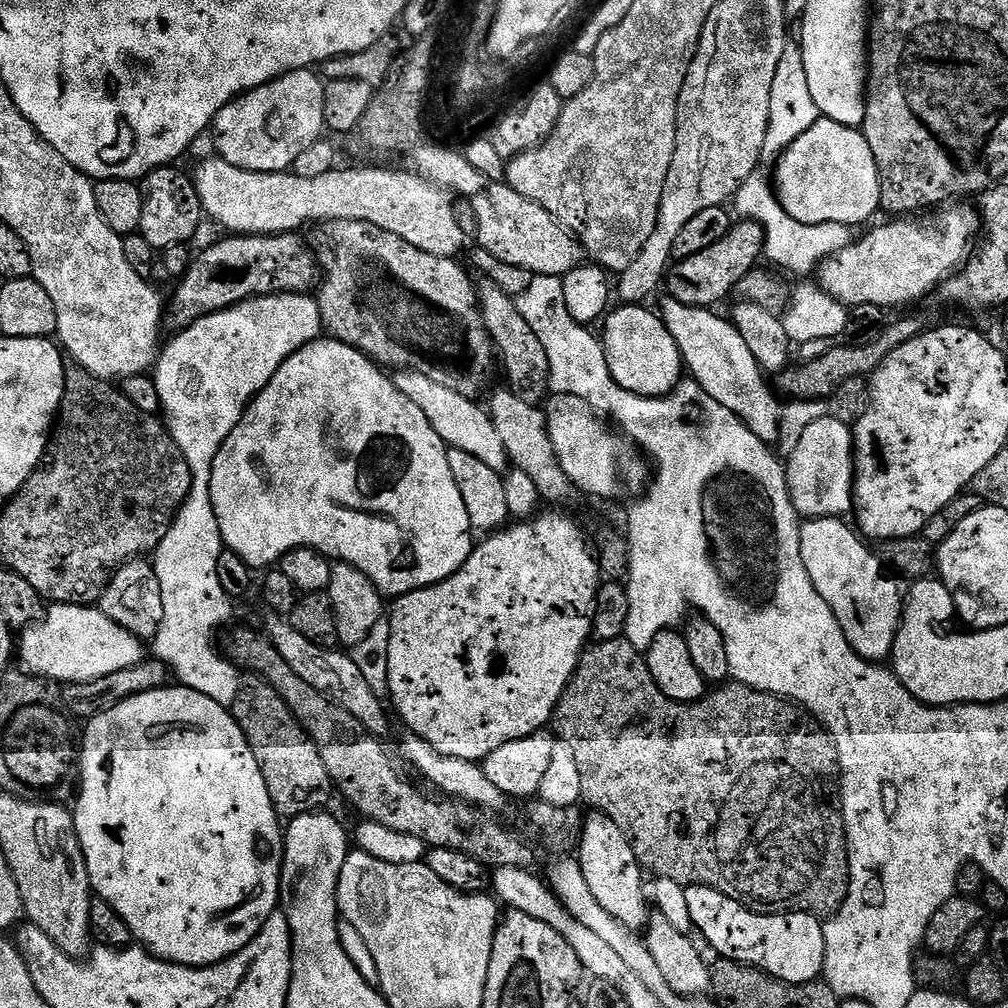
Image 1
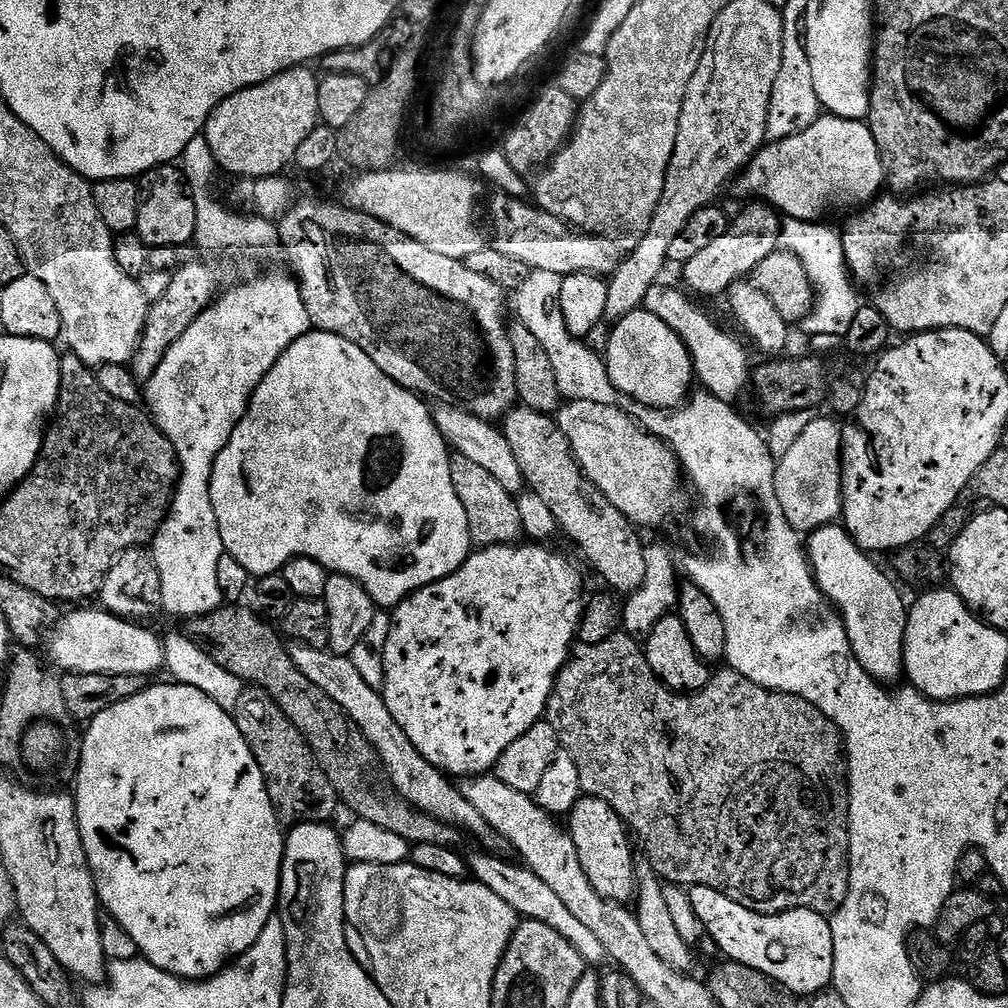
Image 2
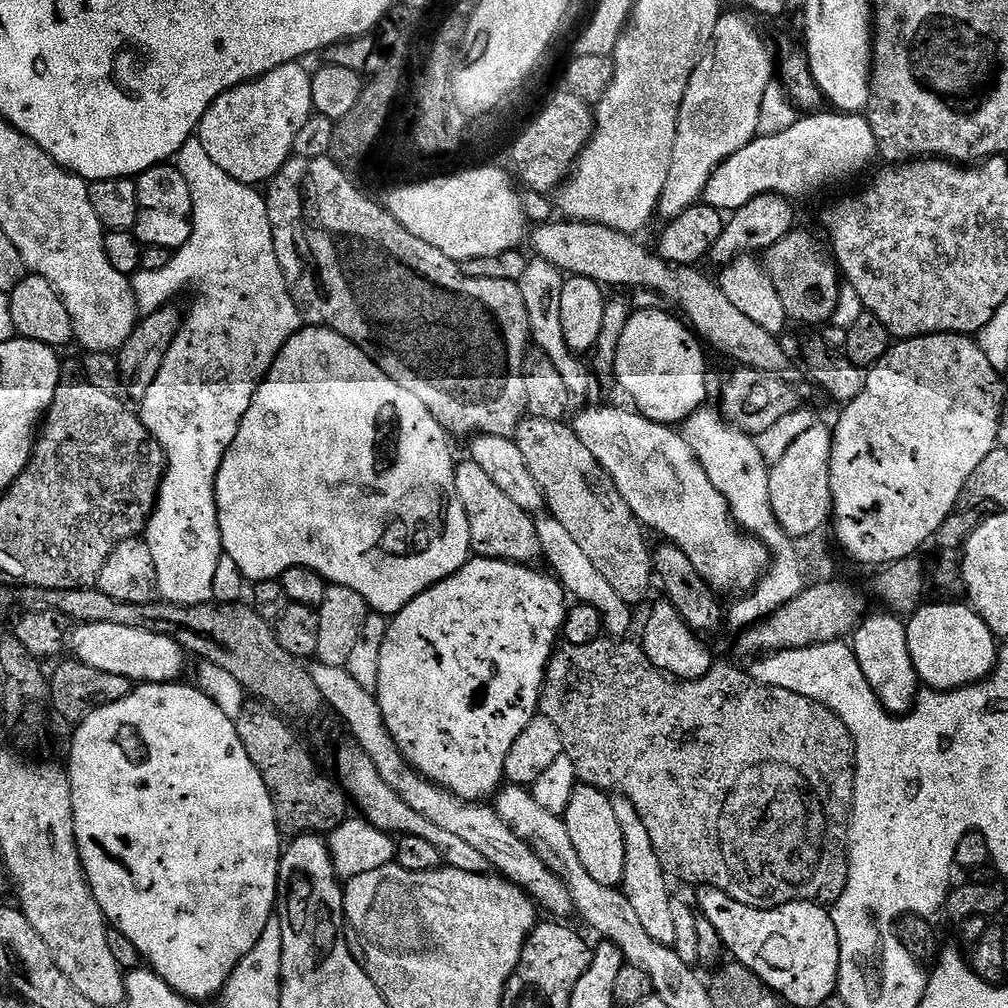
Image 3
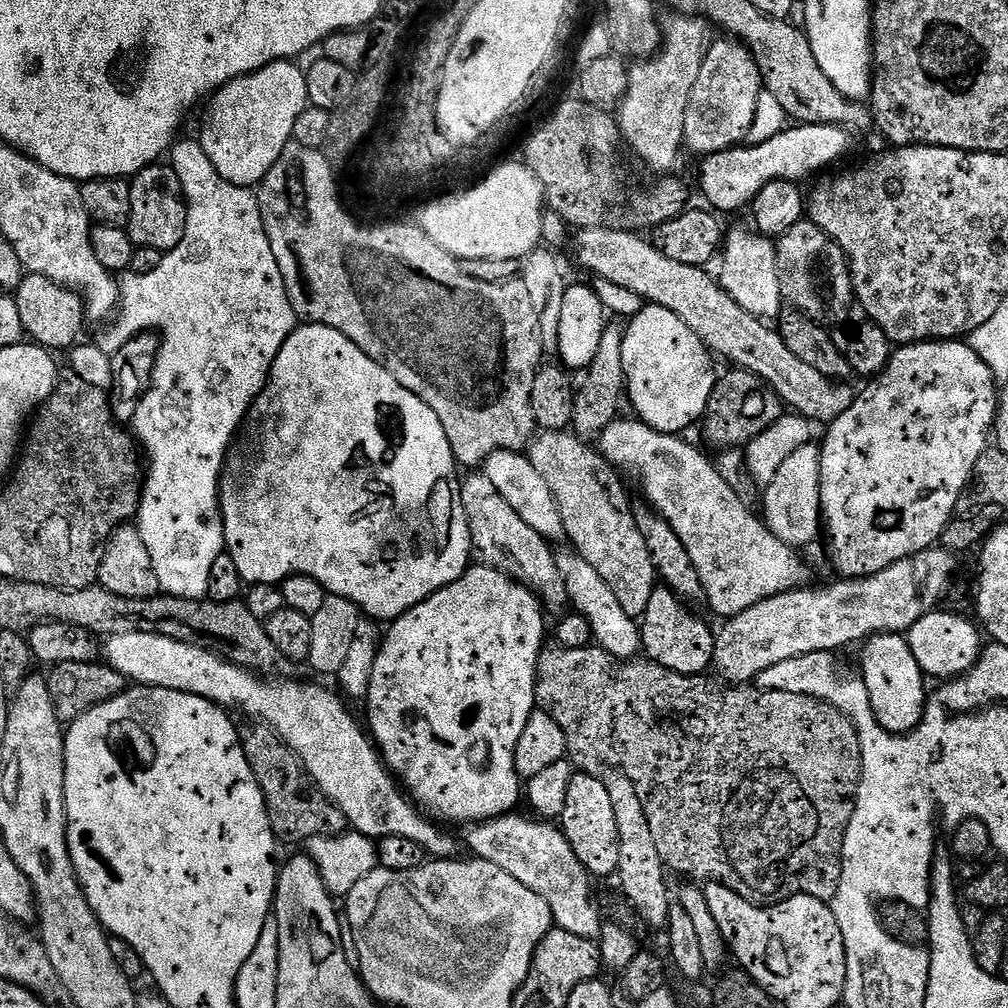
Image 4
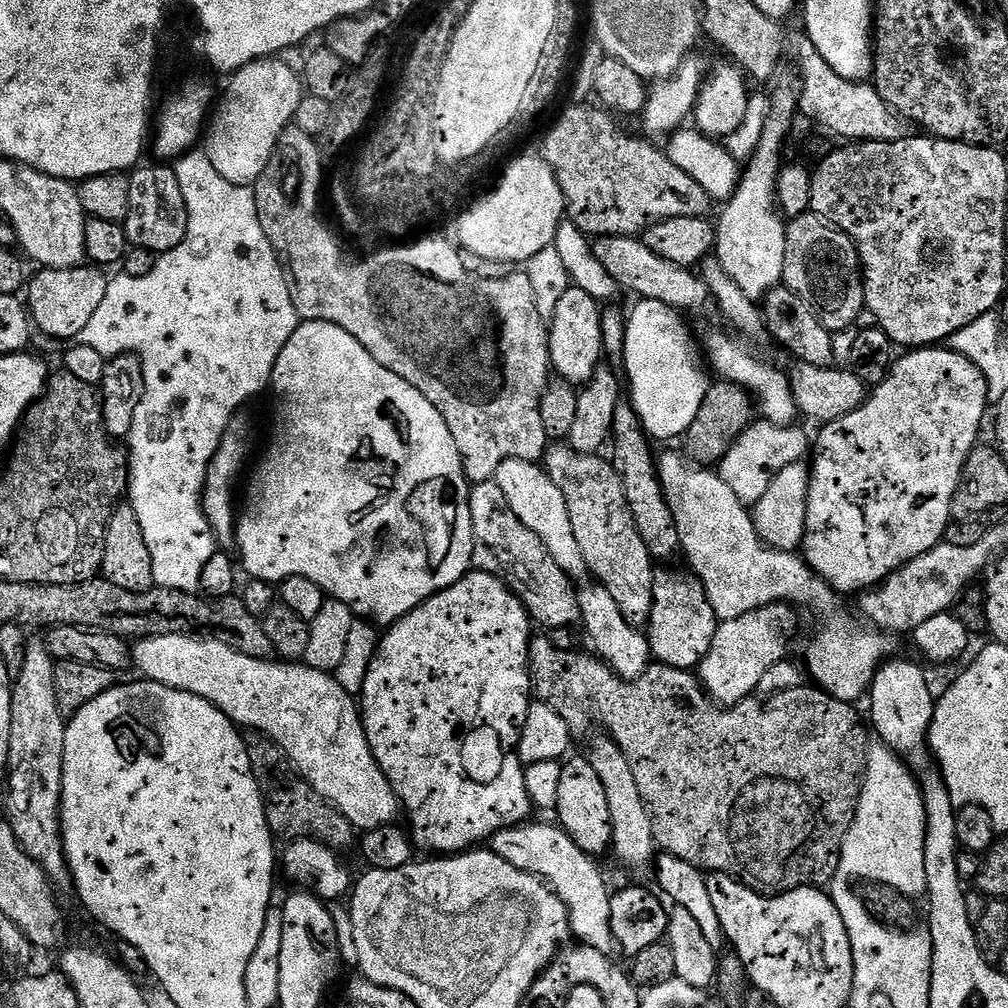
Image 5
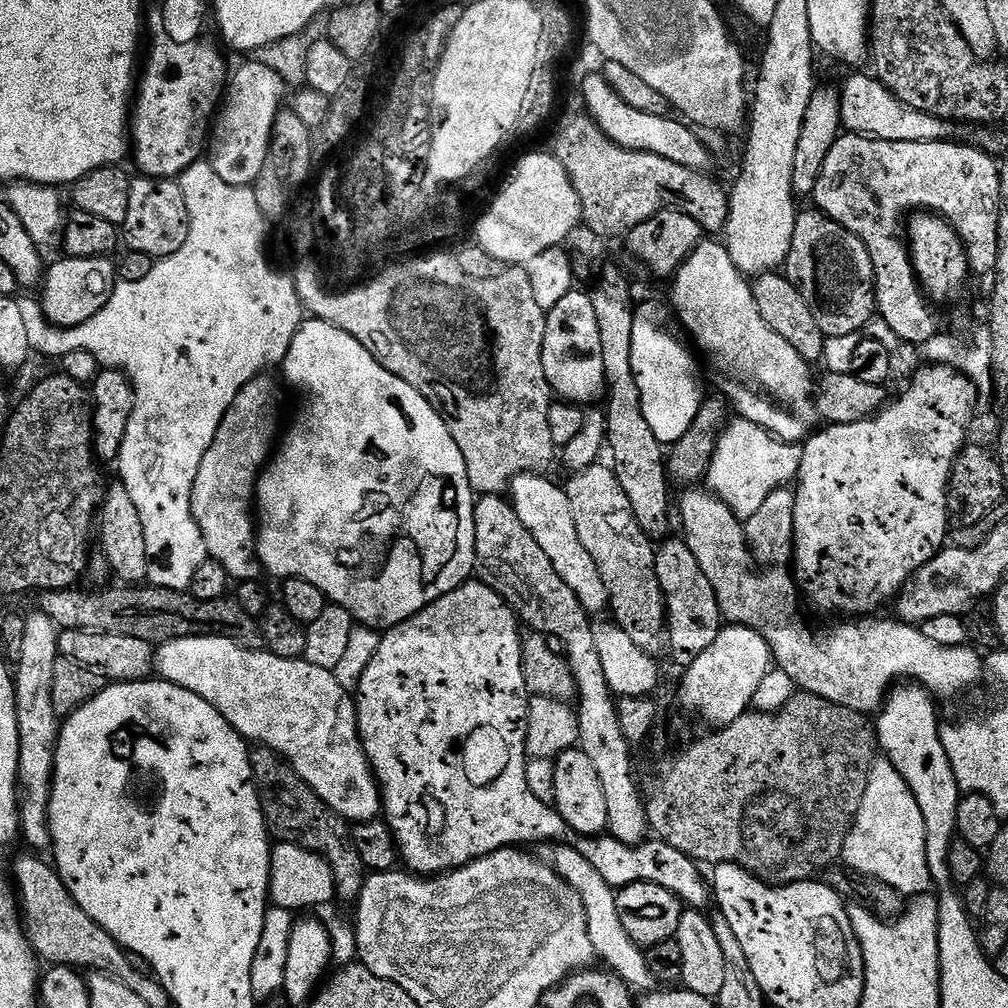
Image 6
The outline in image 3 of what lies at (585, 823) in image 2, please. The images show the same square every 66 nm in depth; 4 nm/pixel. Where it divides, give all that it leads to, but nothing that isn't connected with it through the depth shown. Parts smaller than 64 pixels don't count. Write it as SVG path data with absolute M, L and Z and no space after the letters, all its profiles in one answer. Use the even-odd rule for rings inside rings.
M577 783L573 796L570 797L570 806L564 811L564 825L570 833L570 842L574 842L574 850L578 853L578 859L586 869L586 874L594 878L601 886L620 888L624 883L624 871L626 870L626 842L622 838L622 826L618 826L618 814L614 814L612 805L613 797L589 784Z

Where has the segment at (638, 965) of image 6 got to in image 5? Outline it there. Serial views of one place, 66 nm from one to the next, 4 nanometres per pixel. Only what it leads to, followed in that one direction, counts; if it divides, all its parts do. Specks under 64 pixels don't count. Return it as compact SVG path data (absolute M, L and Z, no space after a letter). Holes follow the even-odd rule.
M525 822L518 824L514 828L507 828L501 832L497 832L490 841L491 851L496 852L502 858L506 858L506 862L510 862L512 866L518 866L518 870L526 870L533 872L534 875L543 878L548 887L554 889L558 894L558 898L562 898L562 902L568 907L568 921L572 927L571 935L576 936L581 945L593 948L599 952L611 953L614 948L612 938L612 927L610 926L610 888L604 885L604 876L600 873L600 868L593 857L588 856L580 849L573 840L567 836L564 829L552 824L532 824L533 822Z

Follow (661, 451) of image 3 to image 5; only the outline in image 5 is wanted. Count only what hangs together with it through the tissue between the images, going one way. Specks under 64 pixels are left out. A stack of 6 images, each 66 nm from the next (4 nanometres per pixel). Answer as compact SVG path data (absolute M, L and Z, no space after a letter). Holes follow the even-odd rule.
M668 452L664 457L659 457L658 475L661 490L678 526L679 551L688 559L687 567L692 575L702 582L706 598L710 598L710 606L714 606L717 621L742 618L742 614L757 612L771 604L791 604L797 609L804 608L807 604L824 604L828 596L833 595L828 581L812 571L803 555L772 548L760 538L749 505L742 503L738 494L726 486L719 471L697 466L689 461L687 455L680 453L679 456L676 452Z

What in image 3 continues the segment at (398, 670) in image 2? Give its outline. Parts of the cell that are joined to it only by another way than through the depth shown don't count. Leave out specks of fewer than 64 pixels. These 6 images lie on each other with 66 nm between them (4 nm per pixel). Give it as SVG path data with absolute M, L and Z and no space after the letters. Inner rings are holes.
M469 558L454 575L418 594L418 598L411 600L398 615L388 620L386 638L382 642L382 659L378 662L378 686L374 693L378 706L382 710L382 718L386 722L386 730L390 730L394 742L400 747L400 753L412 763L413 768L417 768L426 779L442 786L447 792L453 792L460 800L484 802L501 787L506 758L514 742L538 714L540 692L544 689L544 675L548 673L548 664L558 647L556 632L564 628L569 644L589 644L605 635L603 616L594 606L573 603L572 613L568 616L568 608L564 605L564 598L566 599L564 585L554 575L544 572L539 572L536 566L511 564L509 560Z

